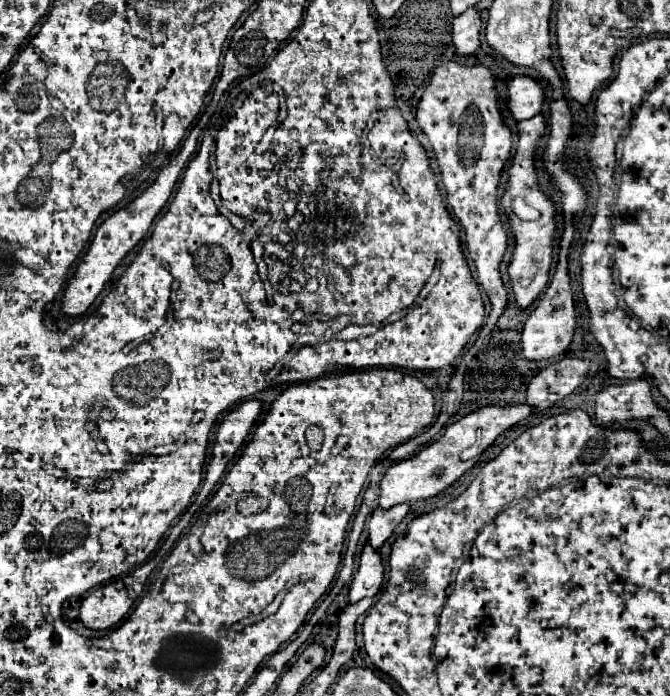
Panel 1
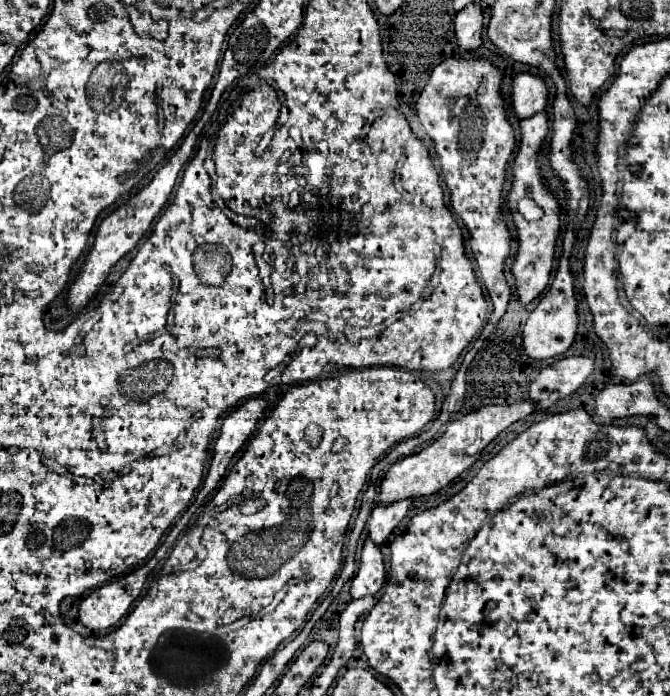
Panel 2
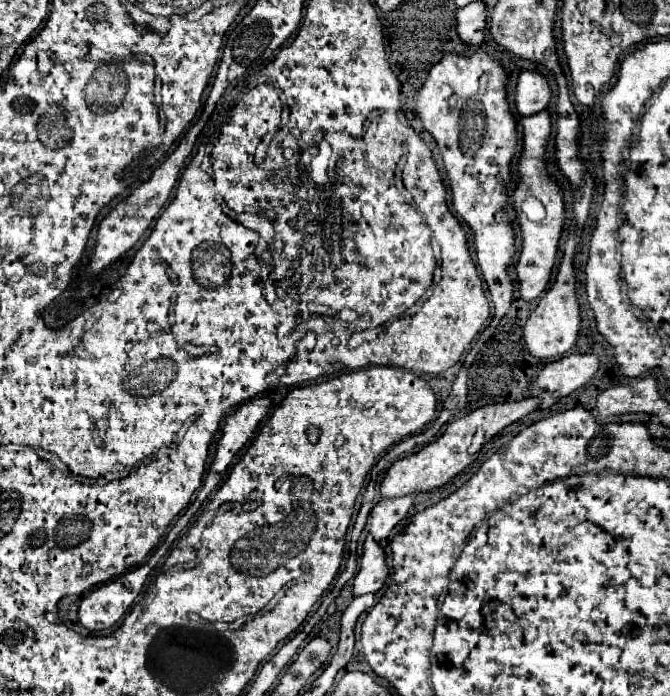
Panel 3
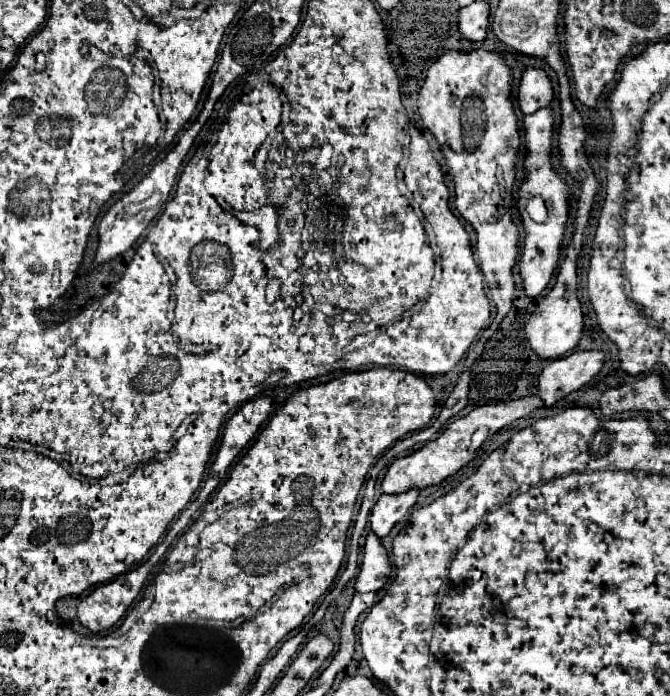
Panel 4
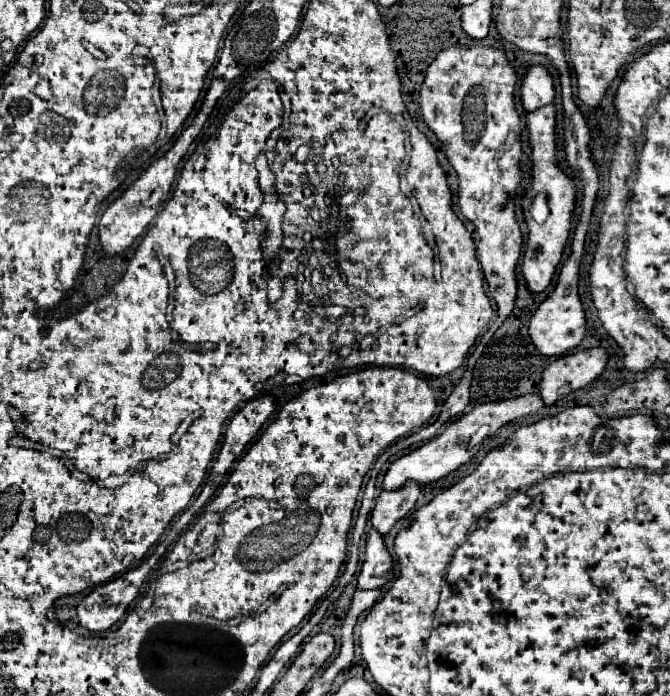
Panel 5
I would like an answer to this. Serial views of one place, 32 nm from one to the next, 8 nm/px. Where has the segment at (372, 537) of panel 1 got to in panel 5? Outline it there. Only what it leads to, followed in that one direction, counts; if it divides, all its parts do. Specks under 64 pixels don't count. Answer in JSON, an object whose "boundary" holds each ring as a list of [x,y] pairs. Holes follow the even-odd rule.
{"boundary":[[[408,480],[398,490],[382,490],[372,510],[372,526],[380,534],[388,534],[390,528],[414,508],[416,498],[420,496],[420,488],[422,486],[418,482]]]}

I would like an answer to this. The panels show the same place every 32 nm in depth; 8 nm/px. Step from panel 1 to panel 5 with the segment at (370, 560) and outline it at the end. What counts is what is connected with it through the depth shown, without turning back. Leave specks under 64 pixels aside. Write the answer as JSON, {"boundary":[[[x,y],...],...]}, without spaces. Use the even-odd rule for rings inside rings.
{"boundary":[[[374,528],[368,530],[366,558],[358,576],[358,588],[380,588],[394,578],[394,558],[384,544],[384,536]]]}

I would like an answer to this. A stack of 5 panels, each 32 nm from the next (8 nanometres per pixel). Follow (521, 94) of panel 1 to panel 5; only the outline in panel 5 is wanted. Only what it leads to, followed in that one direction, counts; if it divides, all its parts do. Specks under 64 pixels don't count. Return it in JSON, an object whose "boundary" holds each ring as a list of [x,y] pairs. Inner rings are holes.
{"boundary":[[[536,64],[528,68],[522,80],[520,94],[522,94],[522,106],[526,112],[542,108],[544,104],[550,104],[554,100],[554,78],[546,70],[546,66]]]}

